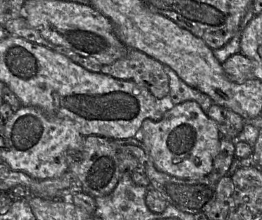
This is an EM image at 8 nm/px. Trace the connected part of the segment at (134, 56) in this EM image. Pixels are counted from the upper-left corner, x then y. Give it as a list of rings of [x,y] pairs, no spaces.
[[[130,49],[112,64],[103,65],[101,73],[132,81],[147,89],[156,99],[169,95],[169,79],[164,65],[138,50]]]

